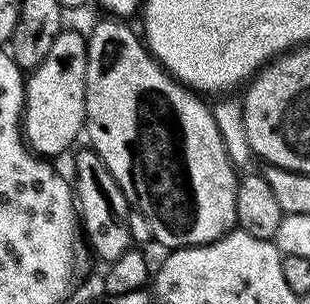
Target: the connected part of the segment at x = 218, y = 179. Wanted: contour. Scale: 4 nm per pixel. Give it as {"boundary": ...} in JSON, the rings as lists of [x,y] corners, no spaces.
{"boundary":[[[103,17],[92,27],[92,32],[87,32],[88,40],[88,60],[86,61],[86,117],[84,118],[84,131],[86,139],[90,142],[91,150],[96,152],[97,157],[110,169],[110,177],[118,181],[122,193],[128,198],[129,204],[136,207],[144,214],[144,219],[148,222],[148,227],[152,230],[152,235],[164,246],[164,249],[175,249],[178,247],[201,247],[207,243],[214,243],[221,239],[229,231],[236,227],[236,198],[238,197],[237,168],[233,166],[230,157],[227,155],[226,145],[223,144],[222,135],[219,133],[216,119],[213,115],[213,108],[208,108],[203,103],[197,92],[191,87],[184,86],[177,81],[160,62],[157,61],[148,50],[143,38],[136,35],[127,27],[125,20],[120,17]]]}

